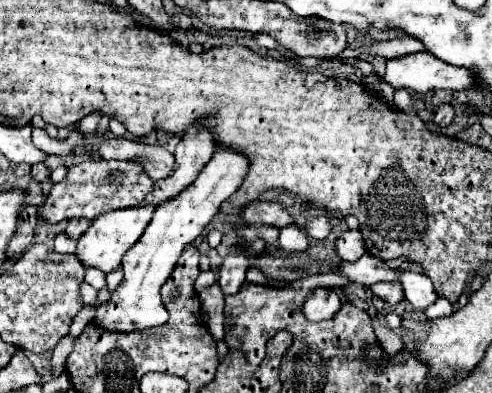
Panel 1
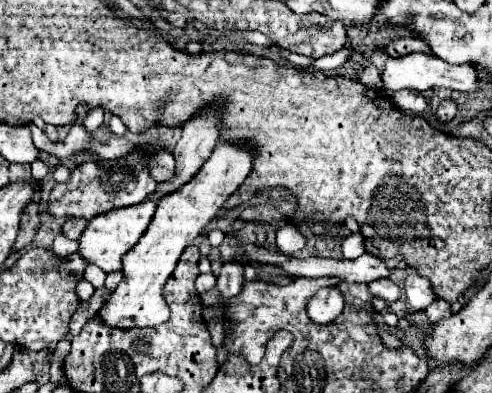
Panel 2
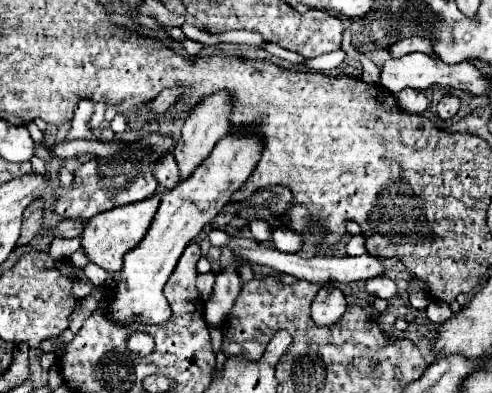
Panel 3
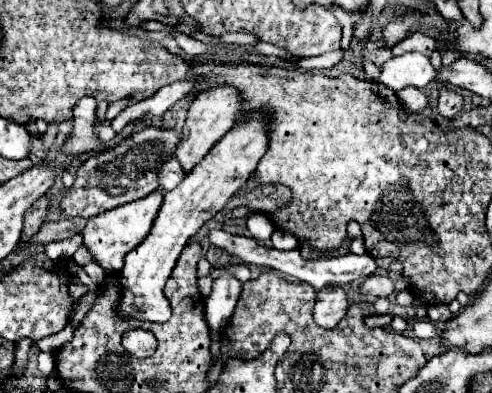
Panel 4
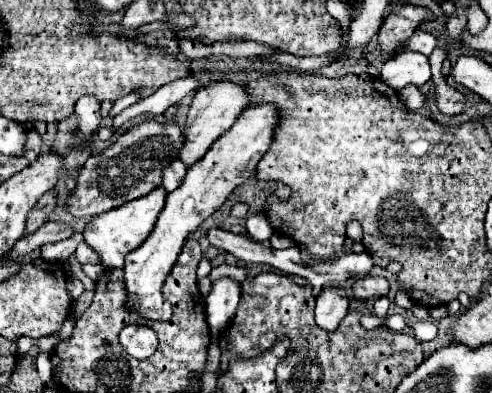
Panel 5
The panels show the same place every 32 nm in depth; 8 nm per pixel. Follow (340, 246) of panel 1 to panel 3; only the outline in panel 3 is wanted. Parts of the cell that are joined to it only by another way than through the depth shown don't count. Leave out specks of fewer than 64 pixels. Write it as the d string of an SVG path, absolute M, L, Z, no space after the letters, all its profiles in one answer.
M362 234L352 236L348 240L348 244L346 244L346 254L348 256L362 256L364 252L366 252L366 248L364 248L364 236Z

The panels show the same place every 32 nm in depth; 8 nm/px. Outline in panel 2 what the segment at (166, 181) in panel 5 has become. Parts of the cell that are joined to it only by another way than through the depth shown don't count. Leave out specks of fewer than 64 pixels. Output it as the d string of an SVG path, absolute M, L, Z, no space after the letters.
M156 150L152 152L152 164L148 166L150 174L156 182L172 182L176 176L176 164L174 156L168 150Z

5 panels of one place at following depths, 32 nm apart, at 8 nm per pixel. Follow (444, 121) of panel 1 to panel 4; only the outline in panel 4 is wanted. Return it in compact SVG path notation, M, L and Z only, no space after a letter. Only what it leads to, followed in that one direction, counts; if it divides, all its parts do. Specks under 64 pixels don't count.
M440 86L440 96L438 96L438 112L446 118L454 118L464 106L464 100L458 92L452 92L446 86Z

